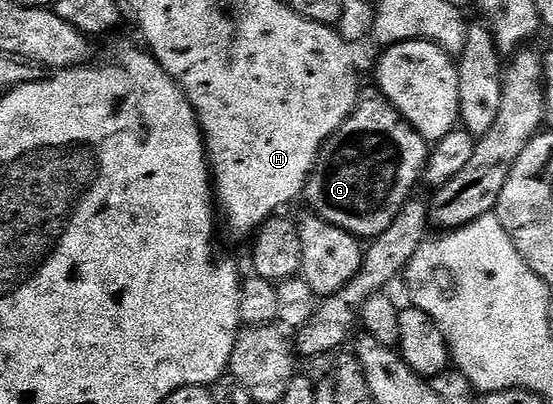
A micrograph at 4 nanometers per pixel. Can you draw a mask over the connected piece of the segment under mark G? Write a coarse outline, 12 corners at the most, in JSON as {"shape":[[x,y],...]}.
{"shape":[[373,85],[321,146],[308,210],[362,241],[430,148]]}

